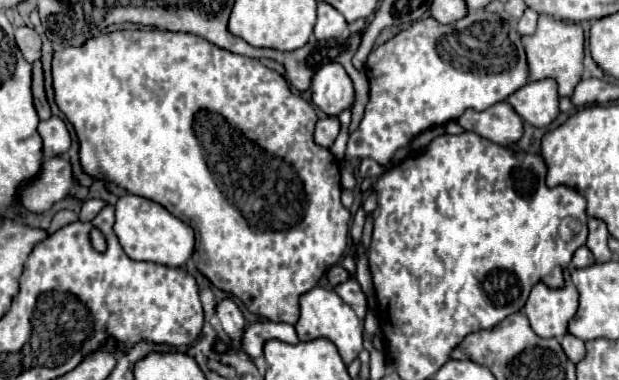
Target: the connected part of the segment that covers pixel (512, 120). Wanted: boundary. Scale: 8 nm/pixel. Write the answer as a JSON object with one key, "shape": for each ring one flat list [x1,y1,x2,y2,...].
{"shape":[[507,101,495,103,485,111,467,109,457,123,465,131,475,131,499,145,513,145,523,137,523,121]]}

